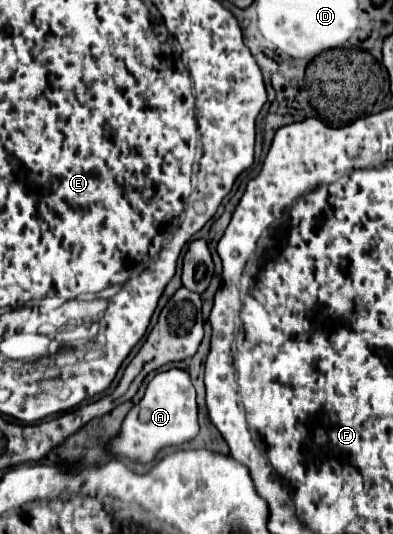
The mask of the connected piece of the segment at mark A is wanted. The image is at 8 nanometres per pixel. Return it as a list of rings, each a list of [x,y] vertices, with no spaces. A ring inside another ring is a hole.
[[[171,369],[155,375],[147,385],[143,399],[129,411],[123,421],[121,435],[111,441],[111,451],[115,455],[123,455],[141,463],[147,463],[155,457],[155,453],[165,445],[181,445],[183,441],[191,441],[199,433],[197,423],[197,401],[195,387],[187,371]]]

